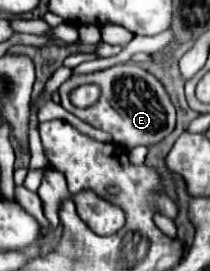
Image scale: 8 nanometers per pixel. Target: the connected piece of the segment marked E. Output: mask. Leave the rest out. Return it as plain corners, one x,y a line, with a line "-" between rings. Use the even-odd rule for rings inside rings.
134,62
116,64
108,70
100,70
100,72
86,74
86,76
72,76
70,80
66,80
60,86
58,94
62,98
62,106
68,112
72,112
80,120
92,124
94,128
110,132
114,138
114,144
122,146
124,150
132,150
138,144
144,144
144,146
156,144
156,142
164,140
174,130
174,124
176,124
176,110
164,90
164,86
152,74
148,74
144,68
140,68
-
84,84
100,86
102,94
92,106
78,108
70,102
70,92

